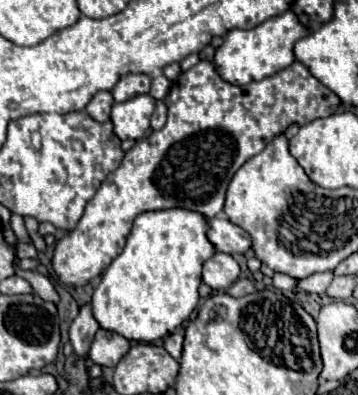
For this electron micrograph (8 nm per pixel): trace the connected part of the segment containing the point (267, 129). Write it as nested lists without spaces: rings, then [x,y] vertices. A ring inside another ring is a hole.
[[[200,61],[196,67],[182,71],[174,81],[164,103],[168,105],[168,121],[160,131],[152,131],[148,137],[136,141],[136,145],[126,151],[120,167],[108,173],[106,181],[100,185],[96,195],[88,201],[82,219],[76,229],[68,231],[56,241],[52,269],[58,279],[68,287],[82,287],[102,275],[102,271],[112,263],[112,259],[122,251],[130,225],[136,215],[160,209],[192,209],[202,213],[206,219],[216,217],[224,207],[226,187],[234,173],[256,153],[260,153],[278,133],[284,133],[292,123],[306,125],[318,117],[328,117],[338,111],[340,99],[328,87],[324,87],[310,71],[294,61],[280,73],[266,77],[262,81],[252,81],[248,85],[236,87],[220,79],[210,61]]]

